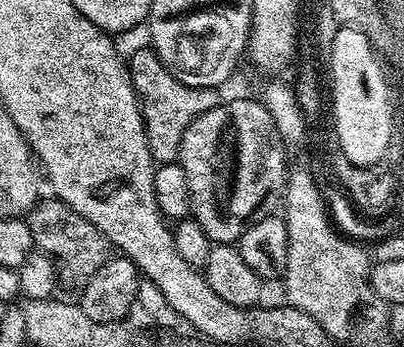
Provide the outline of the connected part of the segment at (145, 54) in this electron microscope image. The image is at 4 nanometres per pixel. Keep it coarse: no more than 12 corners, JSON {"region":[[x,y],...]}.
{"region":[[144,47],[127,61],[147,146],[175,146],[219,89],[189,87]]}

